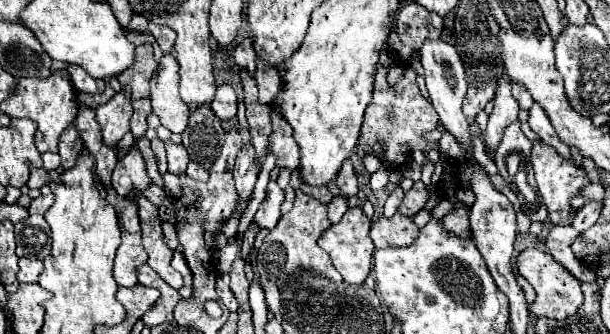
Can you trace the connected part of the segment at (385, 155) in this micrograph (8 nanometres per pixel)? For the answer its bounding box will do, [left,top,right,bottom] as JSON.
[358,66,438,168]

